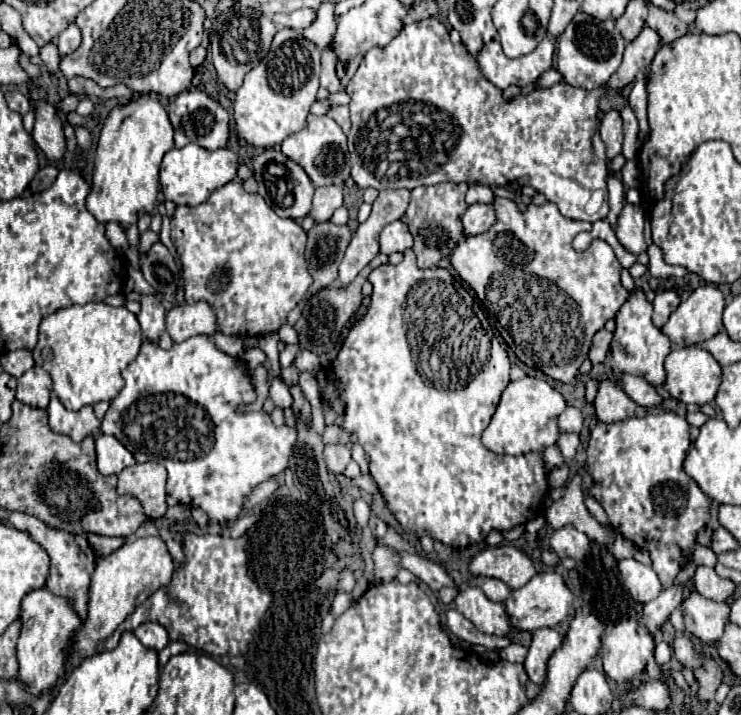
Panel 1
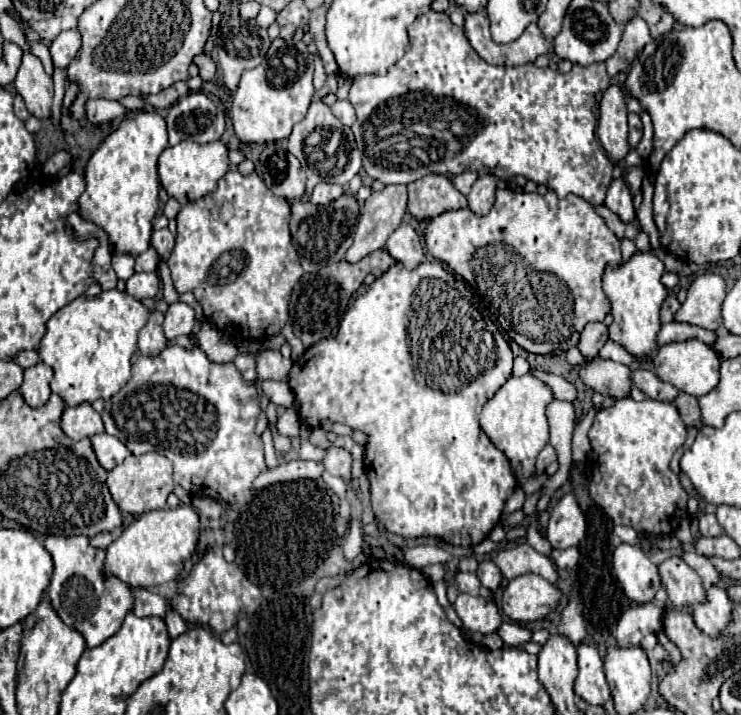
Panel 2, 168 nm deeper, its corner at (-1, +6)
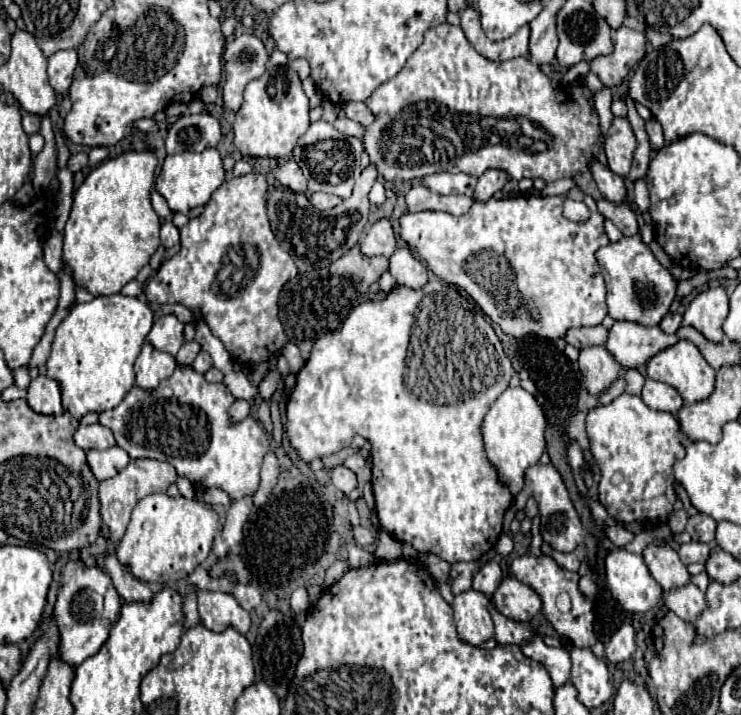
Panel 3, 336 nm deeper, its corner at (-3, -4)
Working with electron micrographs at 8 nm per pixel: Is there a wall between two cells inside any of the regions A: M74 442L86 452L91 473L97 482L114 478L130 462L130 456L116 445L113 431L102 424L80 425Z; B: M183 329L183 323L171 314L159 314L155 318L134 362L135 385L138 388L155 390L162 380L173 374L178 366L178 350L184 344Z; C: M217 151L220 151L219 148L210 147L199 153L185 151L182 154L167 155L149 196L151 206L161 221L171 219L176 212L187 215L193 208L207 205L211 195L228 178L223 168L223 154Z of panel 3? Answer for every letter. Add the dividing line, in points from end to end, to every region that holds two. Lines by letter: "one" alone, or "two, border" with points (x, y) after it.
A: two, border (116, 445), (107, 449), (90, 449), (86, 453)
B: two, border (145, 341), (156, 349), (170, 353), (175, 357)
C: two, border (154, 188), (165, 201), (173, 213)

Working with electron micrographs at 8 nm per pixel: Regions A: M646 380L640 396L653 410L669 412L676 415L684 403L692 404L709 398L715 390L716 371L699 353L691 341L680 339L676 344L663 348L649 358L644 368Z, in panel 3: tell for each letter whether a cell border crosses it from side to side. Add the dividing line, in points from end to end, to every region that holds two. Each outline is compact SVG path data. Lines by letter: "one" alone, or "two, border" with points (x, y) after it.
A: two, border (646, 377), (648, 376), (667, 383), (684, 402)

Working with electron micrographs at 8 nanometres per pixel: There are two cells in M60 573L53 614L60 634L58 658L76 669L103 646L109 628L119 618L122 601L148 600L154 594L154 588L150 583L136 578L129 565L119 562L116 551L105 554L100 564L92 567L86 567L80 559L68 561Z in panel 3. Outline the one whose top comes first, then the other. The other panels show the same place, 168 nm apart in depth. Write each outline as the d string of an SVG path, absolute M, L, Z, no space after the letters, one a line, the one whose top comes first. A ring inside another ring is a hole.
M116 551L105 554L100 564L109 574L122 601L148 600L154 594L154 588L150 583L136 578L129 565L119 562Z
M75 559L65 563L60 573L59 593L53 614L60 634L58 658L76 669L80 663L99 651L107 640L109 628L119 618L122 598L109 574L99 563L86 567L83 561Z

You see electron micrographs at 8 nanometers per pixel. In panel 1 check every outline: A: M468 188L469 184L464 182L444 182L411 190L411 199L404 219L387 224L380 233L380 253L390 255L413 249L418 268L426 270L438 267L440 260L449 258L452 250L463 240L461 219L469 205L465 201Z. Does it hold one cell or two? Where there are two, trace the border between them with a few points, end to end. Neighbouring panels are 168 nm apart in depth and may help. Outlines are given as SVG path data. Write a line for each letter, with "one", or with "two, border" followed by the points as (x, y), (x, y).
A: two, border (404, 219), (412, 236), (413, 248)

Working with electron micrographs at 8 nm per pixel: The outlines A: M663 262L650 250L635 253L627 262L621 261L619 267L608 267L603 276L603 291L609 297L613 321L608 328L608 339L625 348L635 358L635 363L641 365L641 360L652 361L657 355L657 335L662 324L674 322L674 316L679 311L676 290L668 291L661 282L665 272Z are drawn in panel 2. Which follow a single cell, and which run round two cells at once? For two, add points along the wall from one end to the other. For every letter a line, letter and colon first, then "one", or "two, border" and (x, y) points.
A: two, border (668, 291), (659, 309), (659, 320), (662, 323)

